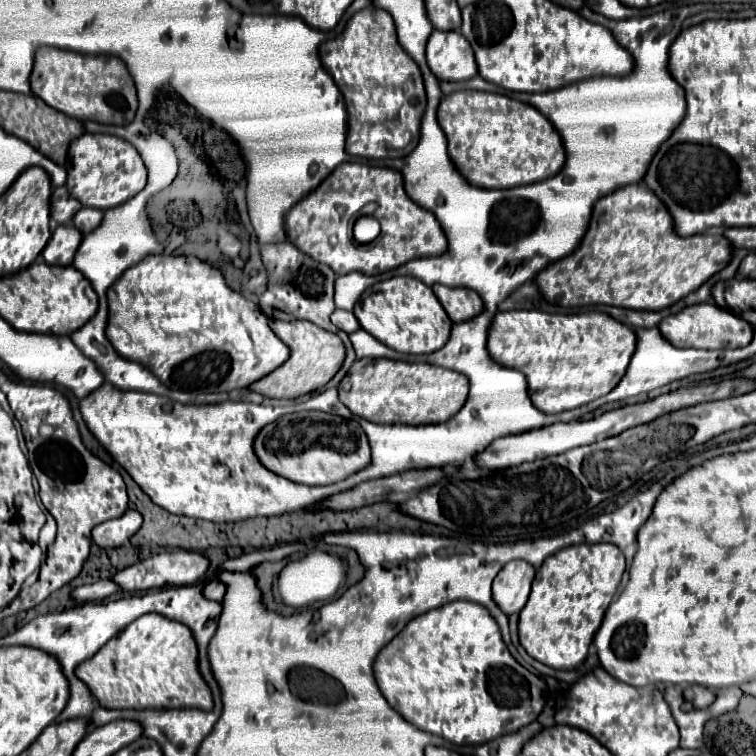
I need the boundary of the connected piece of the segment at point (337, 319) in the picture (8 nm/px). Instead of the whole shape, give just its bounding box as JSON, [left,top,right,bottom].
[331,311,361,333]

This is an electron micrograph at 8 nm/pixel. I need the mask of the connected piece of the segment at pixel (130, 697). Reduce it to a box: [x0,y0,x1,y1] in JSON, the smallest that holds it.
[77,613,213,711]

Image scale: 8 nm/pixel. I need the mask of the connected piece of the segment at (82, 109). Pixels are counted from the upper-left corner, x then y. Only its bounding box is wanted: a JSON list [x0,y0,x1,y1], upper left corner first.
[31,47,137,125]

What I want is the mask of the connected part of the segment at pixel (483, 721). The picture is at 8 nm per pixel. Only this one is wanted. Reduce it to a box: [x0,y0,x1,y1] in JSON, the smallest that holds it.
[375,601,547,745]

